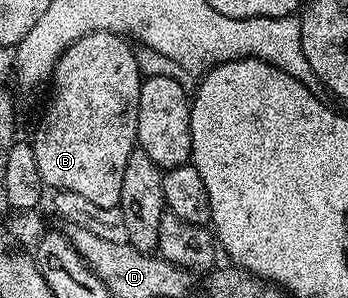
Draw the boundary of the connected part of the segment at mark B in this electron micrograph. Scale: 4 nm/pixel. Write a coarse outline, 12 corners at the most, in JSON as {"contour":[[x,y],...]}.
{"contour":[[116,32],[61,54],[29,140],[48,189],[118,205],[145,79]]}

